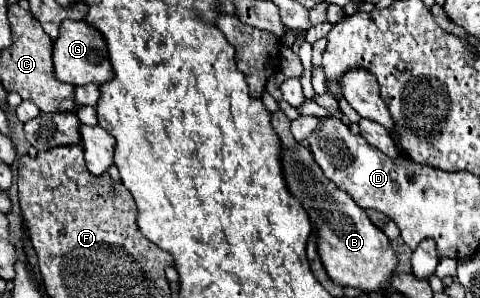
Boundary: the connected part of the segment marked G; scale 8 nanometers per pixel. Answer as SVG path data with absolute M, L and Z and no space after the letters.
M67 20L61 24L59 28L59 38L53 42L53 68L55 68L55 76L61 82L73 84L73 86L83 86L83 84L105 84L113 78L113 68L109 64L109 56L107 56L107 46L103 36L83 24L83 20L73 22Z

